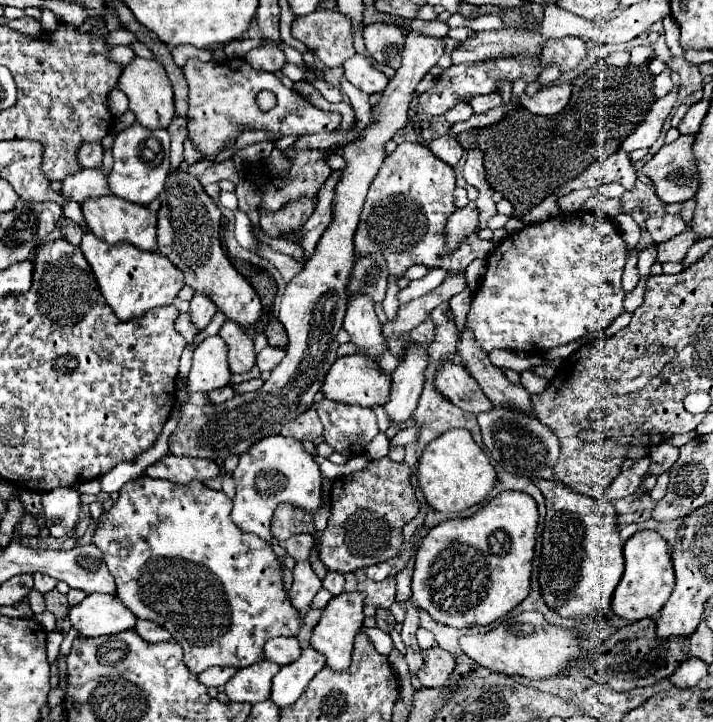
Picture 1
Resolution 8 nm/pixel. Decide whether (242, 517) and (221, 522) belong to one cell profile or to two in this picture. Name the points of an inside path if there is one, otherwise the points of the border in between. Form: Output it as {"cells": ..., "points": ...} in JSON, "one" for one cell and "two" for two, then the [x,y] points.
{"cells":"two","points":[[232,498],[233,508],[230,516],[236,528],[243,530],[246,534],[255,534],[273,546]]}

